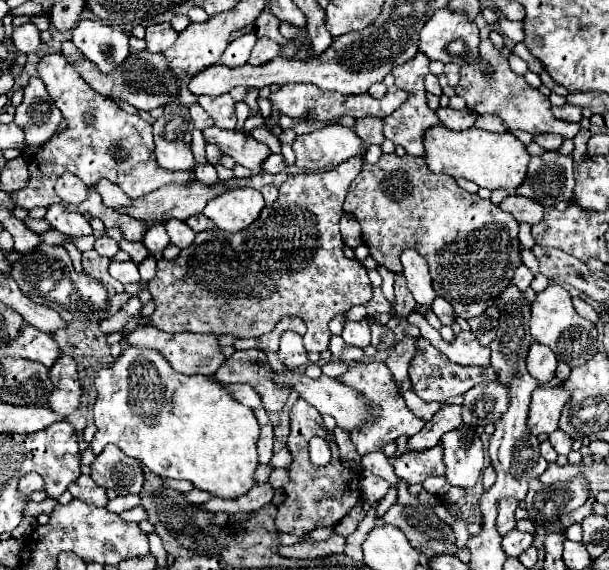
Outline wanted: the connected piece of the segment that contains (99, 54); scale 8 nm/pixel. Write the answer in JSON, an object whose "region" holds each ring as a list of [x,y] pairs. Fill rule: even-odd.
{"region":[[[79,20],[73,28],[73,44],[105,74],[113,72],[129,56],[129,36],[99,20]]]}

